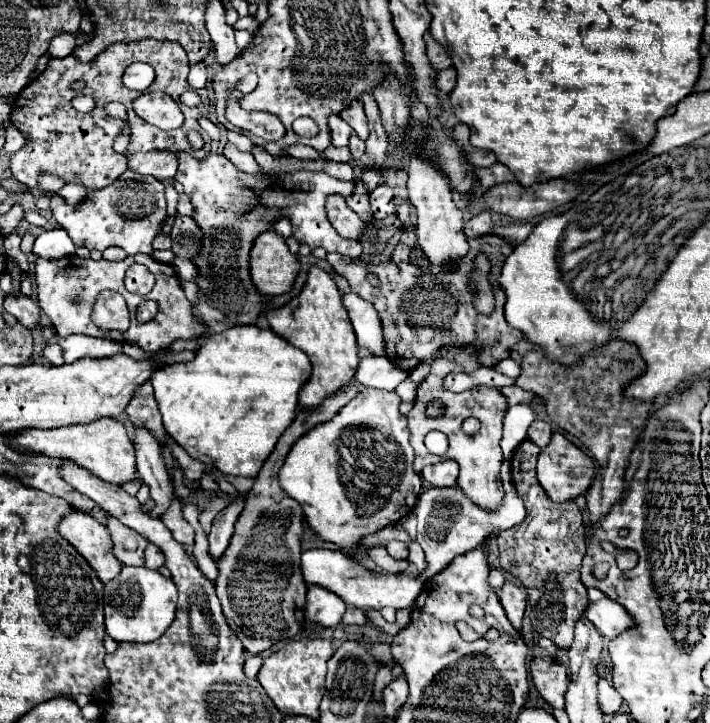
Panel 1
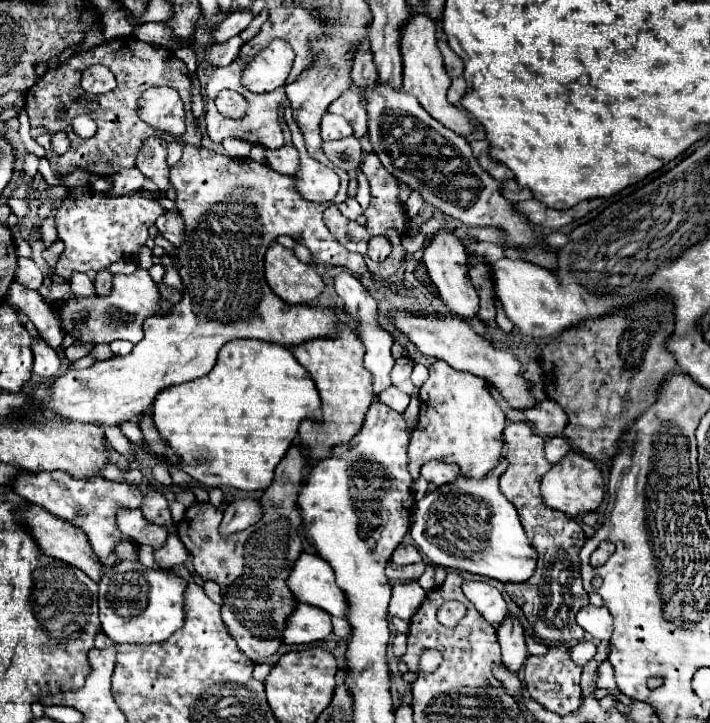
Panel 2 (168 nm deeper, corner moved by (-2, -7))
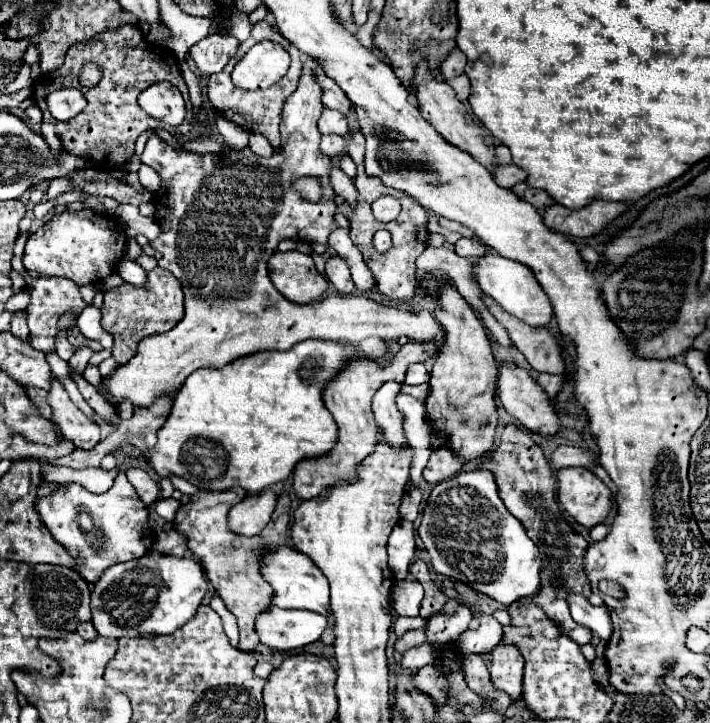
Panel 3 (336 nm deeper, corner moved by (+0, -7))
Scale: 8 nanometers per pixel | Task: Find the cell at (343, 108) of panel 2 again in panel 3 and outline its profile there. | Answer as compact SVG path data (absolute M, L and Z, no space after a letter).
M317 73L317 83L321 85L323 89L323 95L321 95L321 101L325 107L329 109L335 109L335 111L341 111L343 115L347 115L347 111L351 109L351 101L347 99L347 95L341 91L341 87L329 79L327 75L323 73Z

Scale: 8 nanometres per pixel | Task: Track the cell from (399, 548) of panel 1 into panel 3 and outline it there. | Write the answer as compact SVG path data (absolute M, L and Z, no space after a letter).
M401 519L393 527L387 551L389 551L389 569L393 571L395 579L405 579L409 573L407 571L409 563L415 555L415 529L411 521Z

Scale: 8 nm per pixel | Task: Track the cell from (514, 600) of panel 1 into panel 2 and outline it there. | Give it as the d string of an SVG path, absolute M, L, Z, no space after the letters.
M507 615L503 623L497 627L497 637L501 645L503 663L509 671L519 671L527 659L527 643L525 643L525 629L515 615Z

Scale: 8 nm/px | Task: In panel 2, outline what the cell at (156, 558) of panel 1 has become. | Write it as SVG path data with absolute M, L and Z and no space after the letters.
M169 535L167 543L155 551L155 563L159 569L169 569L169 567L183 563L185 555L187 555L187 551L185 551L181 539L177 535Z

